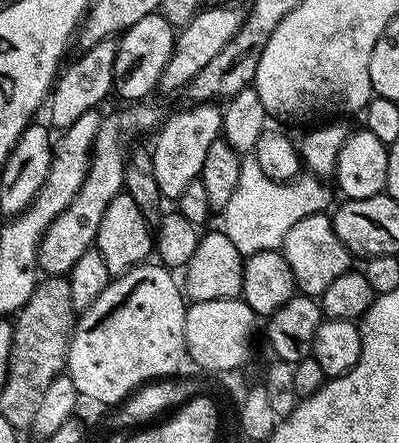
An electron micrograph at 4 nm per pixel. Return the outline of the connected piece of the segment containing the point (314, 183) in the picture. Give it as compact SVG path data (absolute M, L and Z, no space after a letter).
M255 158L241 159L240 165L242 174L238 174L238 186L222 210L222 231L246 258L266 250L283 249L286 234L290 234L294 222L324 212L332 200L333 189L328 189L323 179L311 174L301 174L295 180L279 184L262 174L262 166L258 166Z

